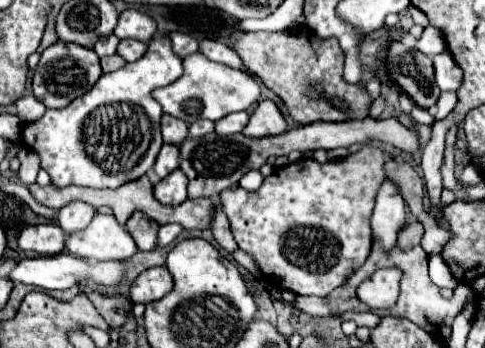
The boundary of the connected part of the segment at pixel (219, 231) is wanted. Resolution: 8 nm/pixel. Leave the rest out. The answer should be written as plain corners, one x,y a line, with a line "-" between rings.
215,200
215,218
213,218
213,226
211,226
211,232
215,236
215,240
221,244
221,248
225,248
227,252
235,252
239,250
239,246
235,246
235,238
229,230
229,222
227,222
227,216
223,214
221,210
221,204
219,200

